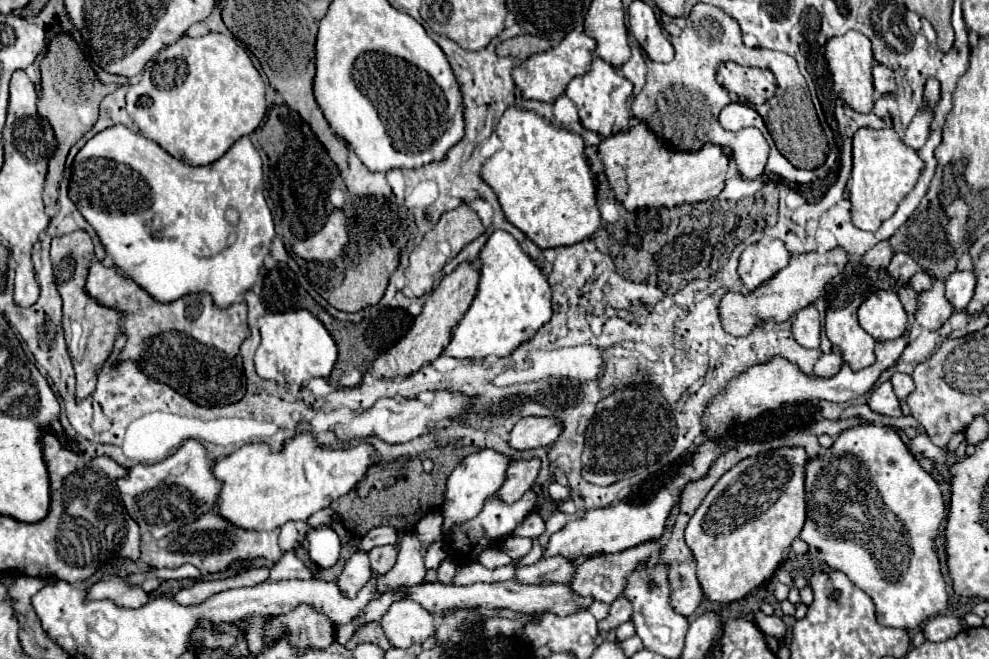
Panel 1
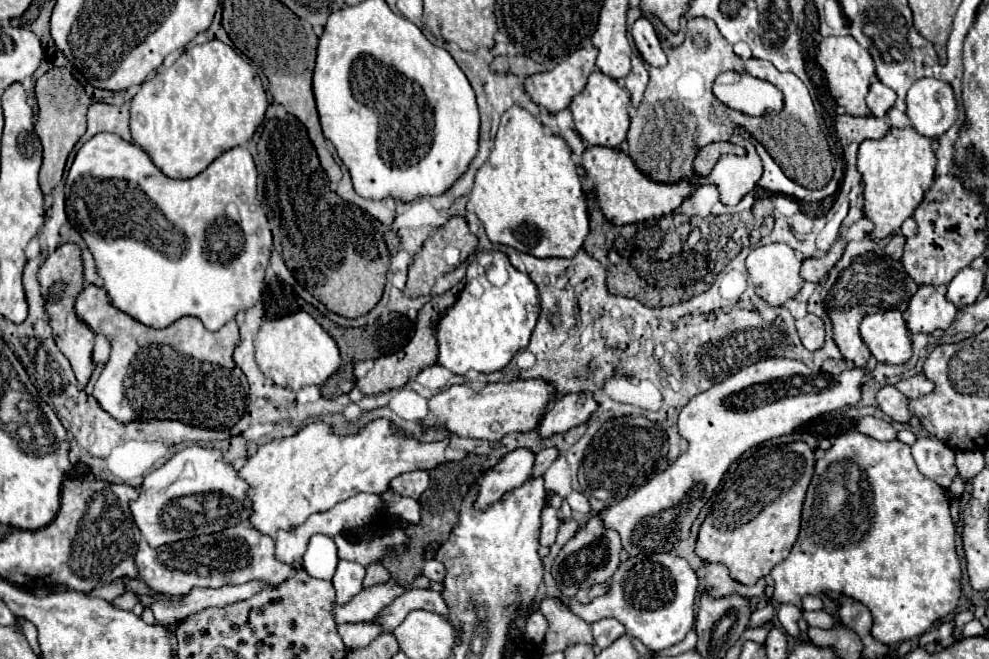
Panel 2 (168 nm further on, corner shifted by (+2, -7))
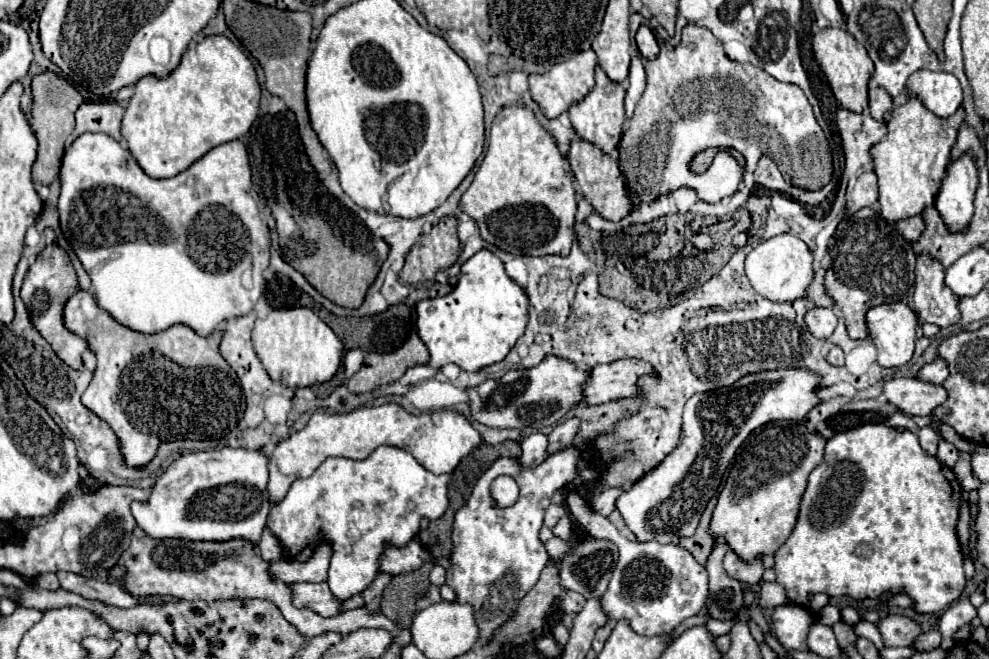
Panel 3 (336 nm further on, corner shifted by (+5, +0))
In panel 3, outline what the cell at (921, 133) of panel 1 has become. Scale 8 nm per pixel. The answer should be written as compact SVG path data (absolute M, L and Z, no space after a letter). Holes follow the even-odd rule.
M918 70L908 78L906 90L910 96L920 98L922 104L938 118L952 116L962 102L960 82L948 72Z

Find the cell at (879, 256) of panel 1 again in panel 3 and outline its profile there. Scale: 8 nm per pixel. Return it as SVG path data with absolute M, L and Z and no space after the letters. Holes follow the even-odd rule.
M912 216L912 218L904 218L900 222L896 222L896 232L908 240L908 242L914 242L920 238L924 230L924 222L922 222L922 216Z

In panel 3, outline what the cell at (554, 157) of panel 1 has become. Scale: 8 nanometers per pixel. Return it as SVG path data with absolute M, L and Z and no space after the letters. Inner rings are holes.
M520 106L502 108L500 114L492 122L488 152L474 176L474 182L470 184L470 188L464 192L464 196L460 200L460 208L476 220L482 238L512 254L568 256L570 246L576 238L576 232L574 232L576 206L578 204L576 204L574 178L566 170L566 158L560 154L554 136L548 134L540 126L540 122L536 120L536 116L530 108L520 108ZM546 210L554 216L554 224L556 224L554 234L550 234L550 218L546 218Z

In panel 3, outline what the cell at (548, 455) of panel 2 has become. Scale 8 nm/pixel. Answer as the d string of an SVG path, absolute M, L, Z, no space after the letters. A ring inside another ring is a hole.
M570 418L564 424L558 424L550 434L548 434L548 454L560 452L568 446L574 444L574 438L578 434L578 418Z

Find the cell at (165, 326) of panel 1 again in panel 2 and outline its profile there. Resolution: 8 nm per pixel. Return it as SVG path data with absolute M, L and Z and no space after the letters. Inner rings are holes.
M95 285L79 293L75 313L93 333L107 337L111 343L111 355L95 383L93 397L119 423L169 419L221 431L243 417L249 383L231 357L239 343L235 321L215 333L207 331L195 317L183 317L167 329L153 329L117 311L105 289Z

